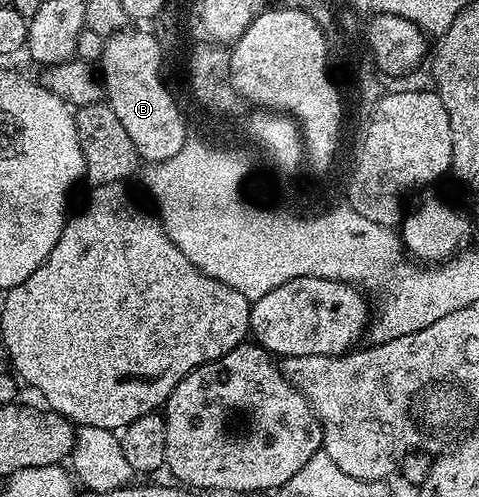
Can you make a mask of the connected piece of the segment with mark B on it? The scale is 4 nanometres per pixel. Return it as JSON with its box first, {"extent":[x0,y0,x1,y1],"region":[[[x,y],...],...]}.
{"extent":[99,31,187,165],"region":[[[145,31],[129,34],[118,33],[106,38],[99,78],[103,84],[104,102],[109,104],[115,117],[119,117],[123,129],[127,129],[127,137],[135,144],[138,160],[152,165],[170,159],[183,149],[187,141],[185,119],[161,80],[163,60],[159,57],[159,45],[155,45],[155,34]]]}

